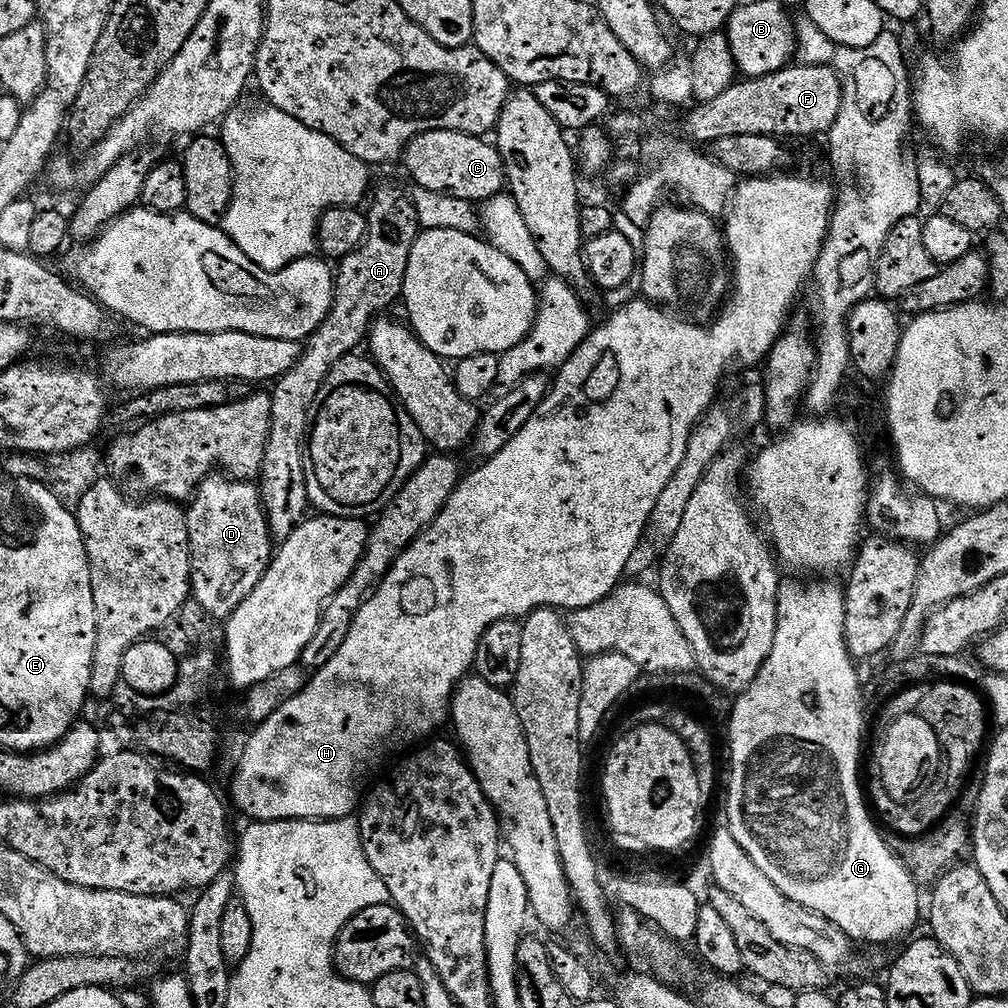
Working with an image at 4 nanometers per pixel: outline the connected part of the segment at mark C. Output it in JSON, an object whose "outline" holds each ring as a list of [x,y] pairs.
{"outline":[[[428,131],[411,140],[404,149],[403,164],[419,188],[450,194],[475,204],[483,204],[505,191],[505,162],[493,143],[483,137],[458,131]]]}

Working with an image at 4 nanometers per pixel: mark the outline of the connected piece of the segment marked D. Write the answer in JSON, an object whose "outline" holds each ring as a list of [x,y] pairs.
{"outline":[[[213,474],[201,482],[190,501],[190,507],[186,515],[192,547],[192,596],[213,621],[224,622],[234,614],[234,610],[238,610],[254,586],[262,582],[264,572],[272,563],[274,541],[268,529],[264,503],[260,501],[260,490],[255,483],[233,480],[227,474]]]}

